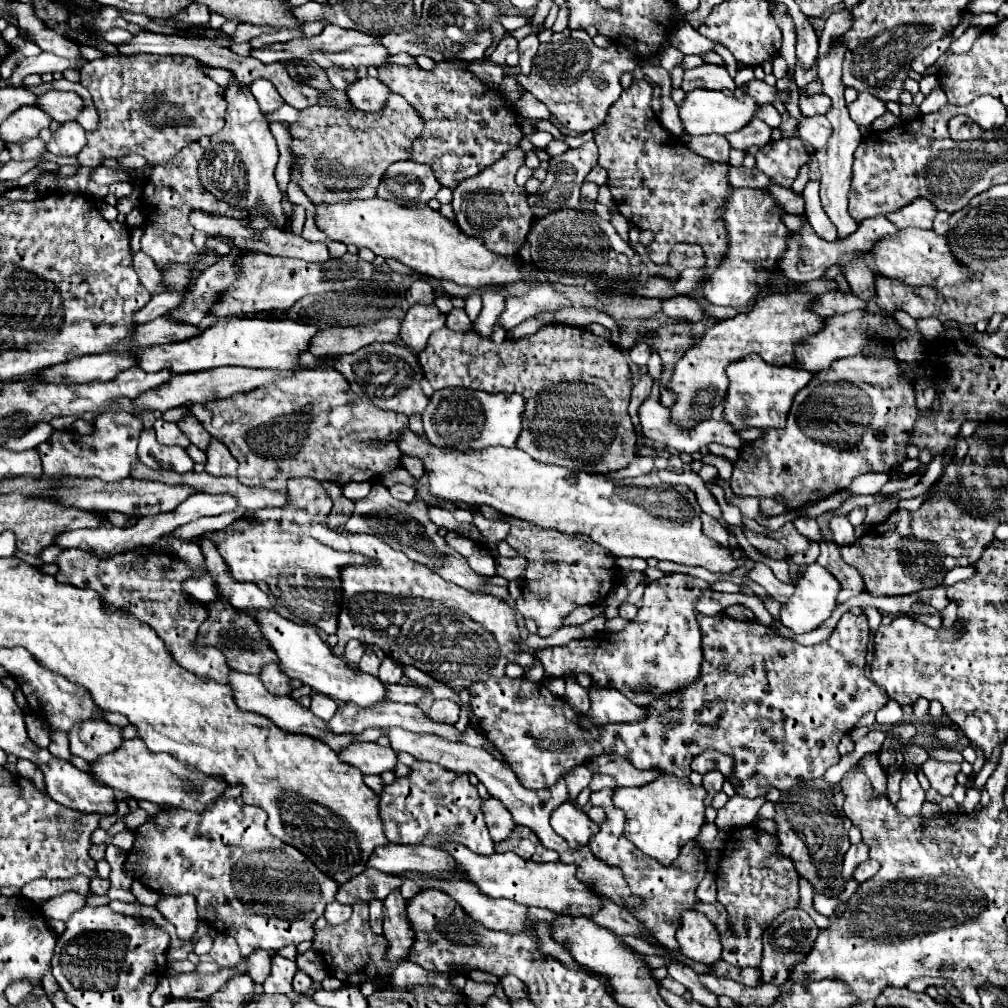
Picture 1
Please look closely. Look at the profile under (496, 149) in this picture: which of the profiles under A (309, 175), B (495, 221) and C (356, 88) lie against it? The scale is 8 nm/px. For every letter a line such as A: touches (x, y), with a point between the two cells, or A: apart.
A: touches (420, 117)
B: touches (485, 167)
C: touches (385, 84)

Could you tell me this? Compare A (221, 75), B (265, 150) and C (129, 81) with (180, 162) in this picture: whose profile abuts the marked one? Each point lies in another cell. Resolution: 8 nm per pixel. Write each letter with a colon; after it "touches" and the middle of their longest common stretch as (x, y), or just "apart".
A: apart
B: touches (214, 192)
C: touches (175, 155)

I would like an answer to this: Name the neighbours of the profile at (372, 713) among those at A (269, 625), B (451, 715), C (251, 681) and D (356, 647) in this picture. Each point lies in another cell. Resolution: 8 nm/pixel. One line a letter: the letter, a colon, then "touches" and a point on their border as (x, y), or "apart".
A: touches (360, 704)
B: touches (438, 722)
C: touches (348, 734)
D: apart

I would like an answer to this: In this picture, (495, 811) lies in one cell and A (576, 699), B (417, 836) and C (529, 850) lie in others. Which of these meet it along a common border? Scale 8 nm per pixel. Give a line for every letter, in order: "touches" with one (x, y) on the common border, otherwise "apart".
A: apart
B: touches (485, 823)
C: touches (508, 838)

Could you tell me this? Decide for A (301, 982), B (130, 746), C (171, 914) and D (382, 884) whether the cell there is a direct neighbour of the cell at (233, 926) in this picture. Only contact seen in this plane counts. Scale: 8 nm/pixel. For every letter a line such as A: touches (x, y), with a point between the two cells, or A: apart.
A: apart
B: touches (206, 808)
C: touches (186, 893)
D: touches (336, 891)

